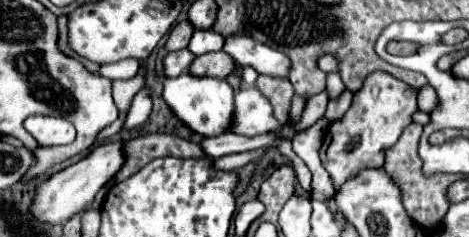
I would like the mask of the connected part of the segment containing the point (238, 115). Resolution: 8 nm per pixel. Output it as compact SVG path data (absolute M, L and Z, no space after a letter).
M258 87L240 89L236 91L236 109L234 109L234 127L232 133L238 135L264 135L272 133L280 127L278 119L274 117L270 101L258 91Z

